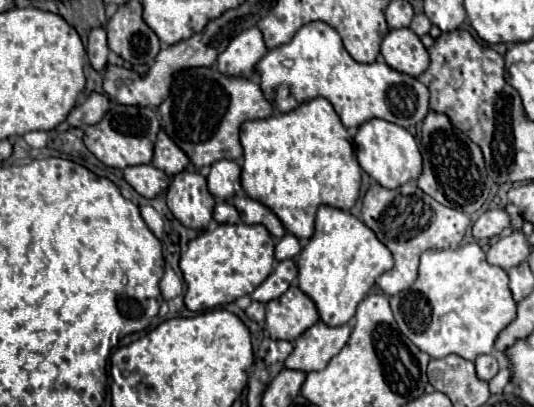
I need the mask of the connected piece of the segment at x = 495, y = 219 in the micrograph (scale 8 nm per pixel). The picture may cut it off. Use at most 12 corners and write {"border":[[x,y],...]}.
{"border":[[503,208],[487,210],[473,224],[475,240],[491,240],[509,226]]}

